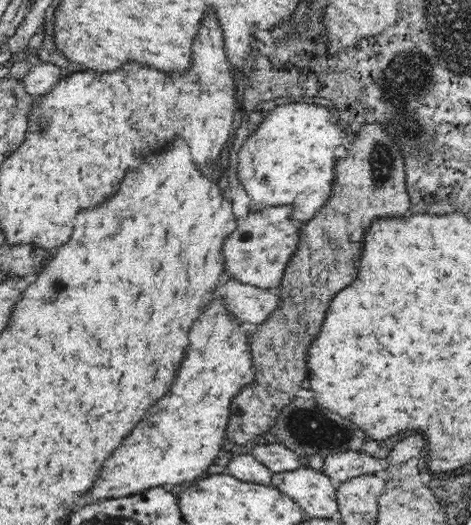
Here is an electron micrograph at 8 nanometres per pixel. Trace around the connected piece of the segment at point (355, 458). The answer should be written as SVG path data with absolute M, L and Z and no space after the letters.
M344 451L323 457L323 472L336 487L352 476L372 475L385 469L384 462L368 452Z

